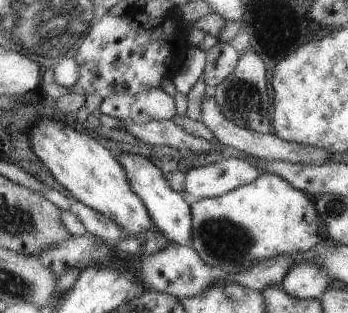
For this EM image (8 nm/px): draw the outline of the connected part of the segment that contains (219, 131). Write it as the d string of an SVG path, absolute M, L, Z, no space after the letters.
M209 91L202 98L200 116L201 122L204 123L217 142L224 144L224 146L236 148L236 150L240 150L240 152L243 152L250 157L300 164L322 164L322 162L332 161L332 156L330 156L331 153L327 153L326 150L322 150L321 148L283 141L279 136L274 136L273 132L260 134L256 131L240 128L239 126L232 124L232 121L229 121L227 117L220 112L219 106L216 104Z

